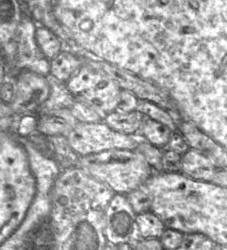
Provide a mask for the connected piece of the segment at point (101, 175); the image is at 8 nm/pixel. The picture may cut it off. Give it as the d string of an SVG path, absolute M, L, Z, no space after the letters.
M110 149L79 156L77 164L115 193L128 194L142 187L151 176L145 157L135 150Z

